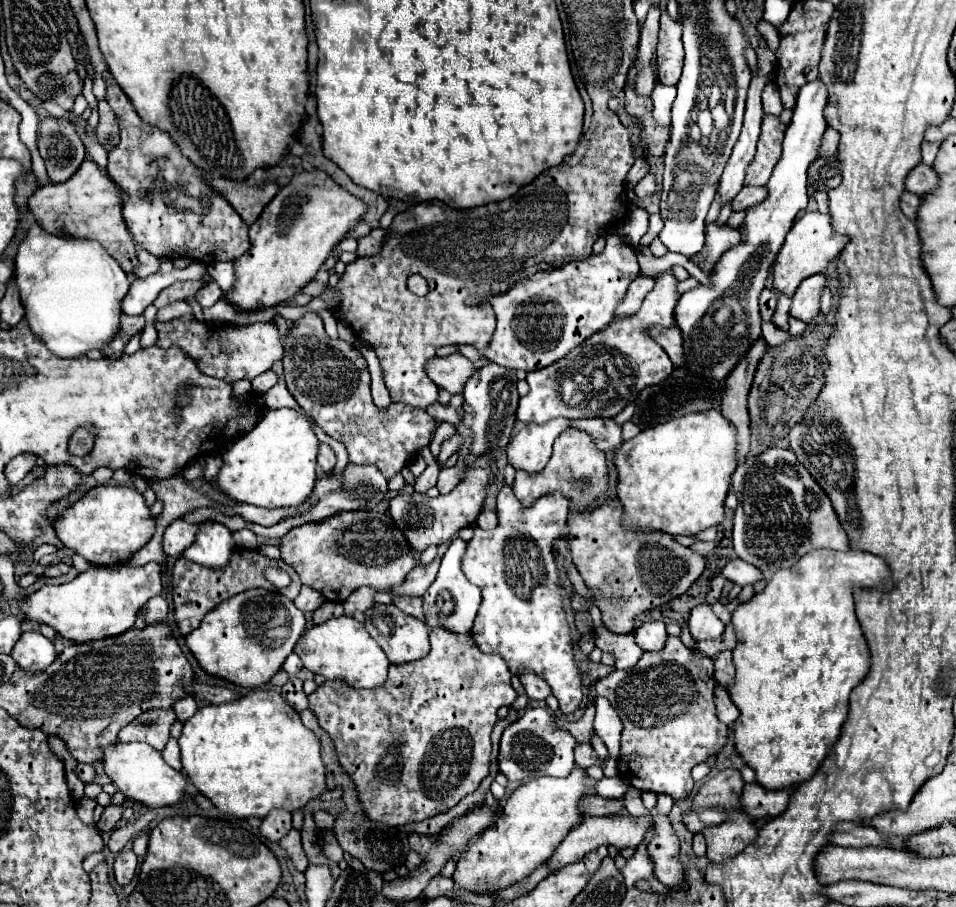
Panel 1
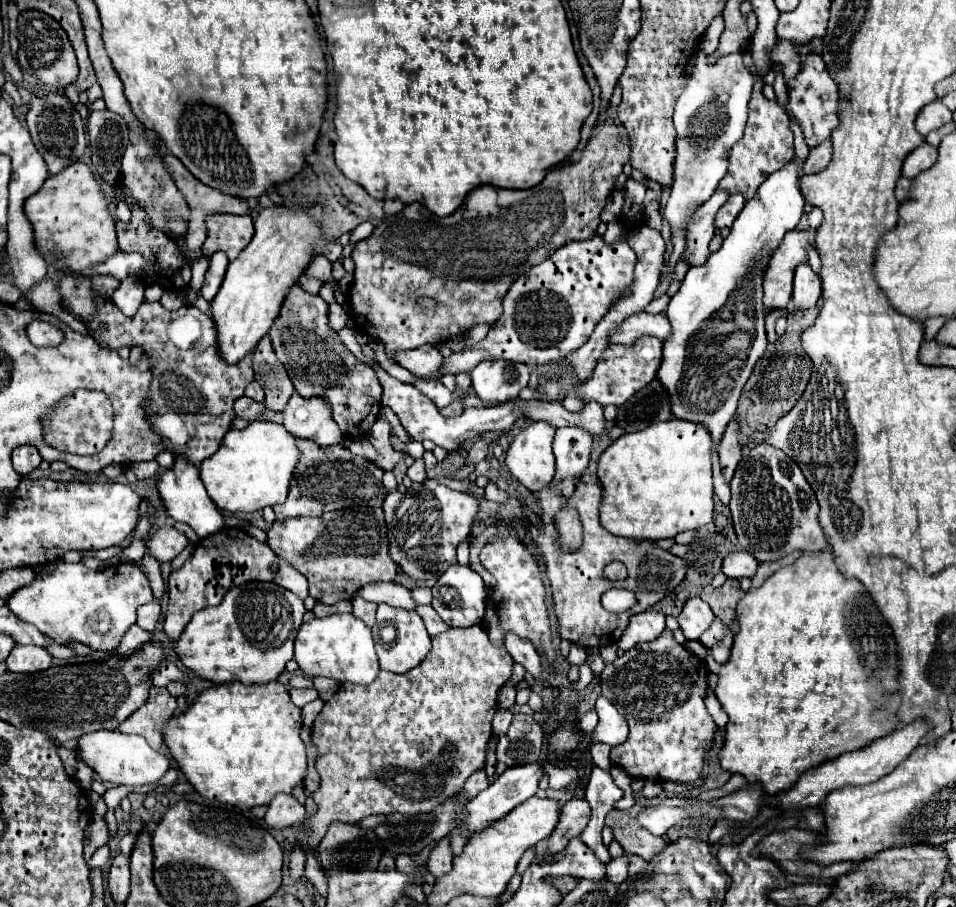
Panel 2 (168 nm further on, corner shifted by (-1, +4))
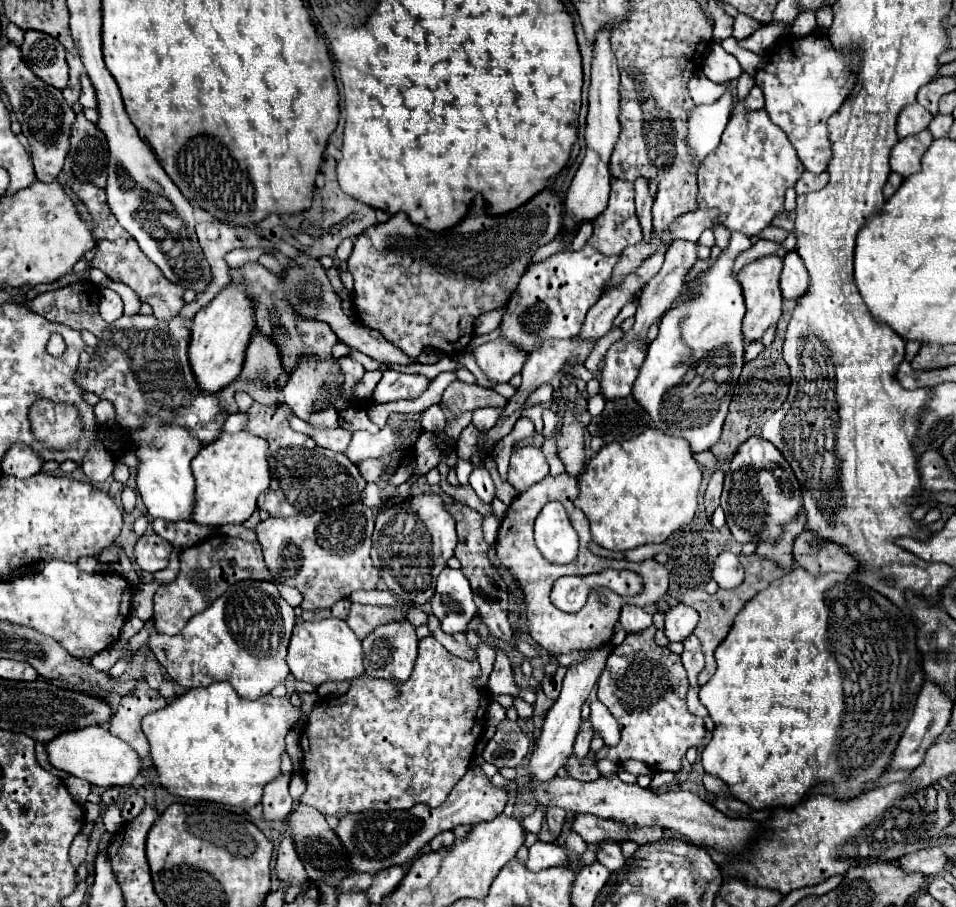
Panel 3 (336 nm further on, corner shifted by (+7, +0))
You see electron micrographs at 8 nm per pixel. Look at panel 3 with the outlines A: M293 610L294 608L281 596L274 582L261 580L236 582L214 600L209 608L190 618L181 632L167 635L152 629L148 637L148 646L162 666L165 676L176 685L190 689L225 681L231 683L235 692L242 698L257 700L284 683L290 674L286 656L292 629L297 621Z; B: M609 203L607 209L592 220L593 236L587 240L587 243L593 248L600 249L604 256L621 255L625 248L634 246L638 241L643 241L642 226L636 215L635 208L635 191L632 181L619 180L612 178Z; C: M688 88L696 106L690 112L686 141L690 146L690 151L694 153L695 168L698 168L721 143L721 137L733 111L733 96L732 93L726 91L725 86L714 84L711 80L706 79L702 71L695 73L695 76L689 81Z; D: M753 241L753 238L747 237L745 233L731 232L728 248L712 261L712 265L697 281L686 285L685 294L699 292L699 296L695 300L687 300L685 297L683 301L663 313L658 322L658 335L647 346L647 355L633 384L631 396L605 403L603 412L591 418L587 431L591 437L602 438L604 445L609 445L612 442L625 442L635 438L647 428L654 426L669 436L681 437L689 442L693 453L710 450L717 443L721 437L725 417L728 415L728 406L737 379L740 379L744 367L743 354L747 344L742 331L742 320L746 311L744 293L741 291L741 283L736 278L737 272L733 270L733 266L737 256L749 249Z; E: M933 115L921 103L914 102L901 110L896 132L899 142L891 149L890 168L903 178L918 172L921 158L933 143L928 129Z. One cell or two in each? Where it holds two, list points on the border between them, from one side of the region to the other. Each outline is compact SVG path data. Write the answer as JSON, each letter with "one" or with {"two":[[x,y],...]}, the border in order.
{"A":"one","B":"one","C":{"two":[[726,92],[722,93],[710,104],[696,105]]},"D":{"two":[[630,396],[644,409],[653,425]]},"E":{"two":[[927,129],[922,129],[913,135],[900,139]]}}

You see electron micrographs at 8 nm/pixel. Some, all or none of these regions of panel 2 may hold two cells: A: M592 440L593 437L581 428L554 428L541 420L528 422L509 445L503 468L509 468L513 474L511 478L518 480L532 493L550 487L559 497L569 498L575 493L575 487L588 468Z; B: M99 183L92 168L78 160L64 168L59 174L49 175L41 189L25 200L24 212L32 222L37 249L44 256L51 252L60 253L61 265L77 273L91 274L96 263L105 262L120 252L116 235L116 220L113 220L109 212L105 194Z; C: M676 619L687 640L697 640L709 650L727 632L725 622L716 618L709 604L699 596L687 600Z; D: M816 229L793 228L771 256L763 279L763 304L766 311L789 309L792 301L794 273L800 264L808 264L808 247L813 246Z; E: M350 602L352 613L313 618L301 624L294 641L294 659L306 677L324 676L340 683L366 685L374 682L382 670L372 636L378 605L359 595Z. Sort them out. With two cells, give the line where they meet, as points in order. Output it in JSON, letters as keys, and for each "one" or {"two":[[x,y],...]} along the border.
{"A":{"two":[[558,428],[551,443],[555,469],[547,484],[548,486]]},"B":"one","C":{"two":[[715,617],[707,629],[698,640]]},"D":"one","E":{"two":[[352,612],[361,619],[371,627]]}}

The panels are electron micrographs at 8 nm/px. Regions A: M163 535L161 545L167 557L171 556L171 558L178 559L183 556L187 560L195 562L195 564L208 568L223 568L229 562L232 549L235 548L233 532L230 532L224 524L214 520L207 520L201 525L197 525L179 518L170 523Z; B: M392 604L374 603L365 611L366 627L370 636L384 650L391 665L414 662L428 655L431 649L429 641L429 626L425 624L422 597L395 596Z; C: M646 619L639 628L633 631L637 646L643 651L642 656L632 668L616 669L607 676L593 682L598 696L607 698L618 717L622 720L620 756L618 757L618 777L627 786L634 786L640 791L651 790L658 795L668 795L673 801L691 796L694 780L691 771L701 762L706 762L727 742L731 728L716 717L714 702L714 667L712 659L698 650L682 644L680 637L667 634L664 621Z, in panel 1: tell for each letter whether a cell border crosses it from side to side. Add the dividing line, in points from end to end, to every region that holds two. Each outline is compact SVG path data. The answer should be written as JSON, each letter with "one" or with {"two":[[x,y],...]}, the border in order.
{"A":{"two":[[200,525],[194,534],[192,543],[182,553],[183,555]]},"B":{"two":[[393,602],[402,611],[424,622]]},"C":{"two":[[669,635],[663,646],[658,650],[643,651]]}}

